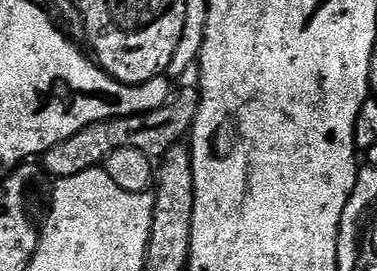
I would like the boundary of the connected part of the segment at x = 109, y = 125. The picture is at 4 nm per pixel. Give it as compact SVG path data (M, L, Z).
M195 87L184 88L181 92L179 89L172 99L158 110L150 110L137 116L113 116L110 120L86 126L86 130L78 130L78 134L66 138L66 142L58 142L58 146L45 152L42 163L52 178L65 180L74 174L82 174L103 165L105 158L114 150L142 150L142 154L147 156L163 158L173 146L181 143L191 133L199 105L200 93Z

